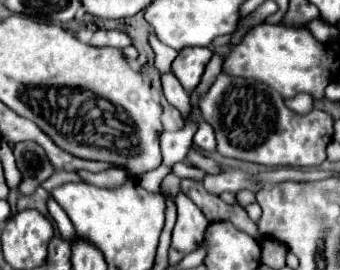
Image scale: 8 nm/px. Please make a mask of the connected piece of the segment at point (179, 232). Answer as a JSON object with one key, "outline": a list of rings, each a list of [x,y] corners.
{"outline":[[[178,194],[176,208],[178,208],[178,220],[172,230],[172,248],[188,254],[202,244],[208,220],[186,194]]]}

